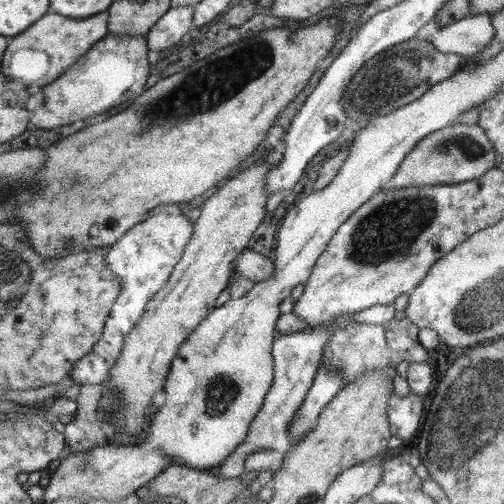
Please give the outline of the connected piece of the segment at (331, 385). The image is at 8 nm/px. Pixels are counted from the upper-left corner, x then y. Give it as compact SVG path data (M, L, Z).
M319 366L316 376L314 376L313 385L306 393L303 403L294 413L293 420L289 423L290 437L303 438L306 432L312 431L318 423L320 412L326 406L337 392L340 392L342 374L328 370L326 366Z

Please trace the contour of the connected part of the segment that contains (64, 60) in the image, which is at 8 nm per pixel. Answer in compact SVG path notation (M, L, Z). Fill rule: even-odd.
M108 11L94 17L86 17L85 19L76 19L58 13L49 13L43 16L35 25L32 25L30 29L12 39L11 45L5 54L2 72L10 75L10 63L12 63L12 58L14 58L16 50L20 50L20 48L46 50L50 54L50 57L52 57L52 72L48 74L48 78L42 80L42 86L38 88L42 89L63 77L68 69L72 69L74 65L88 54L90 49L95 48L100 41L104 40L110 34L112 34L111 15Z

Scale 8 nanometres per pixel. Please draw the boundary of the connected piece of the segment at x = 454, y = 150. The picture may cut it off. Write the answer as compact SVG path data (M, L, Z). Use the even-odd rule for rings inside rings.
M458 122L419 140L403 158L390 182L382 189L440 183L455 185L472 178L480 178L487 170L494 169L494 162L496 162L496 149L484 133L484 129L478 124L469 126Z

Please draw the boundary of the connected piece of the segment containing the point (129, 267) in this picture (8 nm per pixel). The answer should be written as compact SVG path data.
M179 212L158 214L137 225L122 240L112 245L112 250L108 254L108 263L122 277L123 293L116 302L115 309L112 310L112 316L108 318L104 338L98 342L94 352L84 357L73 370L72 378L76 384L99 385L107 382L112 368L124 353L128 335L136 329L136 325L140 324L152 298L168 285L172 273L175 272L176 266L180 264L188 245L192 242L193 232L194 227L185 214Z

